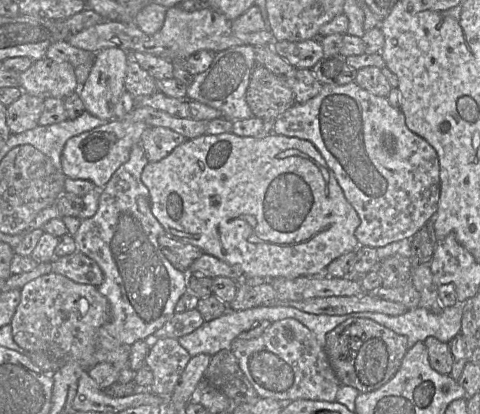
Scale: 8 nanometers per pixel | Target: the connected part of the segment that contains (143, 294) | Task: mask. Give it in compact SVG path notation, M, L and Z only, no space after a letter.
M141 144L133 145L127 162L114 172L102 189L97 212L91 218L81 220L74 235L77 250L96 261L104 274L104 280L97 288L107 298L111 315L97 333L97 346L103 349L131 346L138 340L152 340L154 333L176 313L175 305L187 290L188 271L176 269L158 244L159 236L165 233L164 228L151 212L149 190L141 180L141 173L148 162Z

